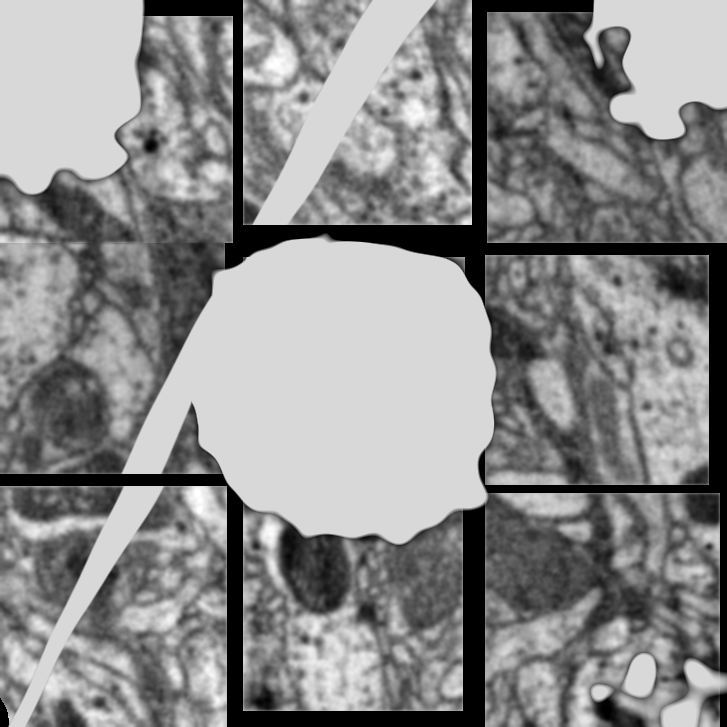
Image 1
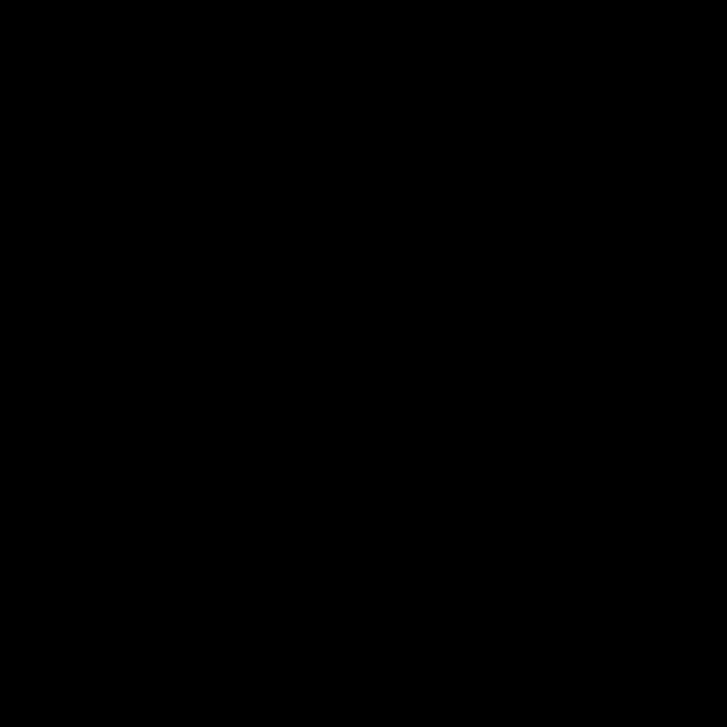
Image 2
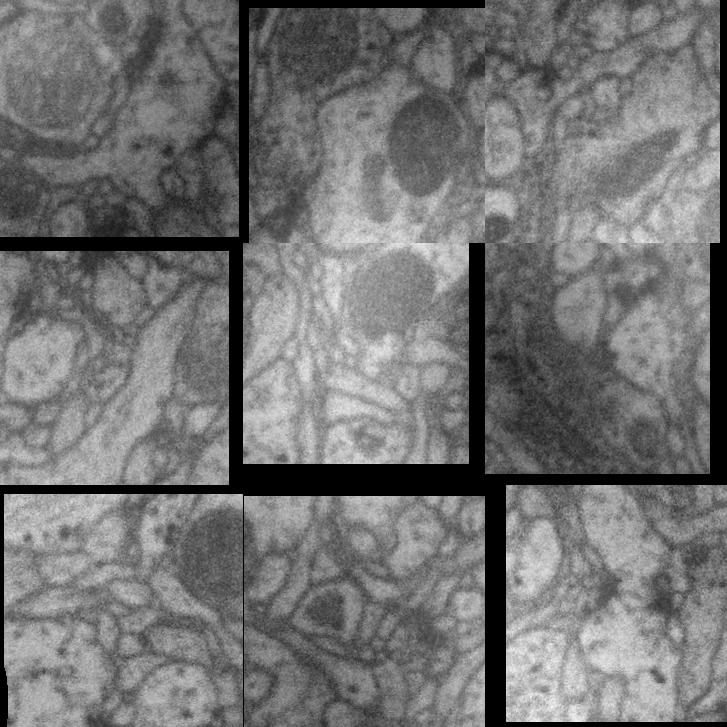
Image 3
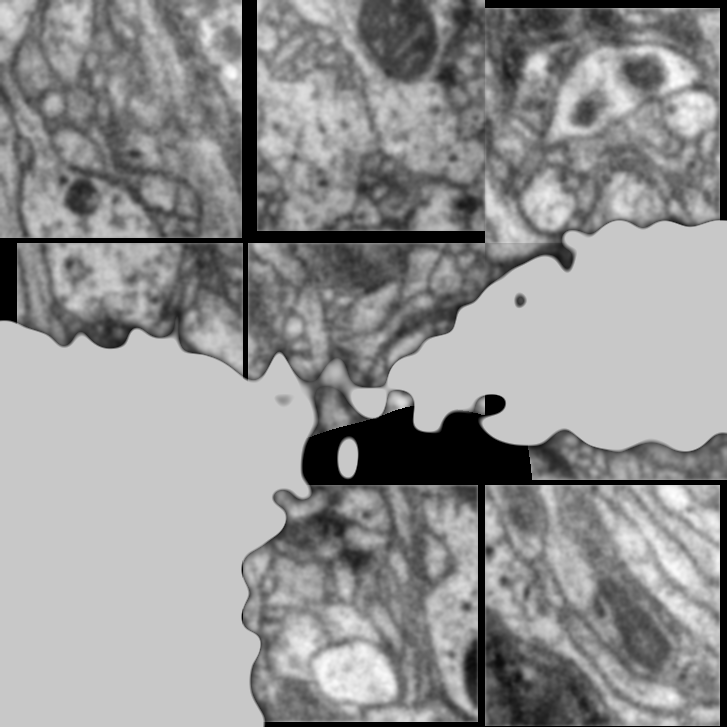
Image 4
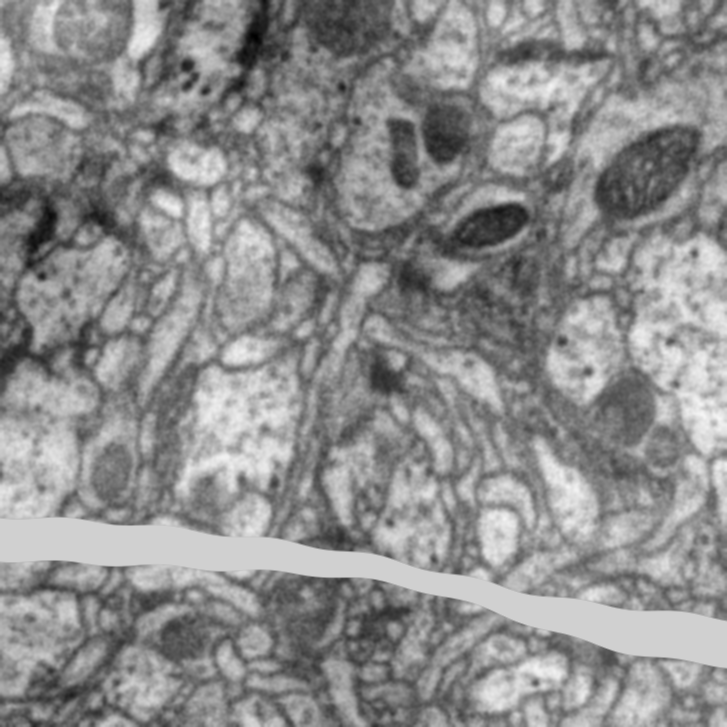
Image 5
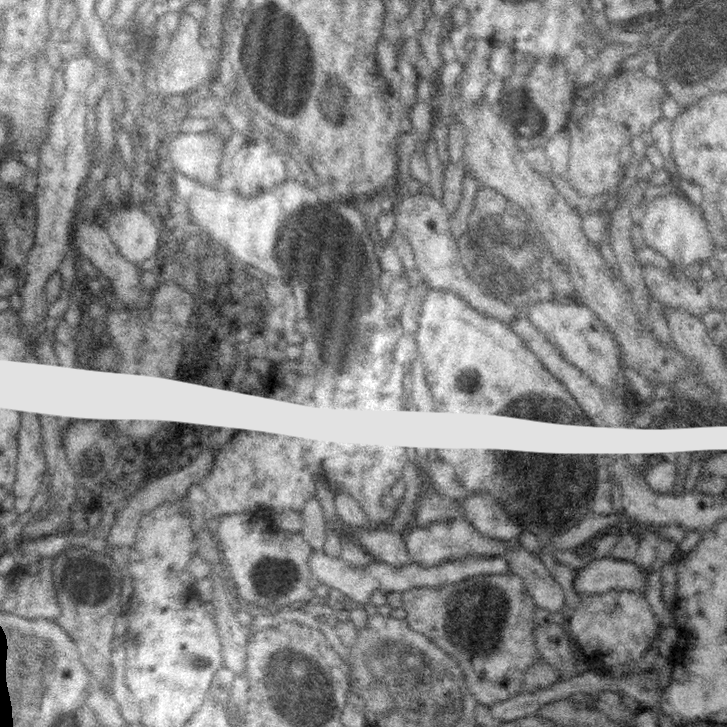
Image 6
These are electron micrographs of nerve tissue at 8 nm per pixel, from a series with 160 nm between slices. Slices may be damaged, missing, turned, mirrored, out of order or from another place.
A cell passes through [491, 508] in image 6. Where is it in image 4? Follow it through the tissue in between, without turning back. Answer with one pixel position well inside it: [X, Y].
[360, 673]

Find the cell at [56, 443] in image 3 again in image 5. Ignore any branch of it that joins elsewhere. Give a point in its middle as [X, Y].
[119, 309]

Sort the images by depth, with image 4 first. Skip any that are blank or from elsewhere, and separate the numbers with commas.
4, 1, 5, 3, 6

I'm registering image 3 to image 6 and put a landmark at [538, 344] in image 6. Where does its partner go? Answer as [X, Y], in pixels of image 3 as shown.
[193, 461]

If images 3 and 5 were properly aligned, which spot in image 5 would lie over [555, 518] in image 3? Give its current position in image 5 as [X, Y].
[525, 515]

